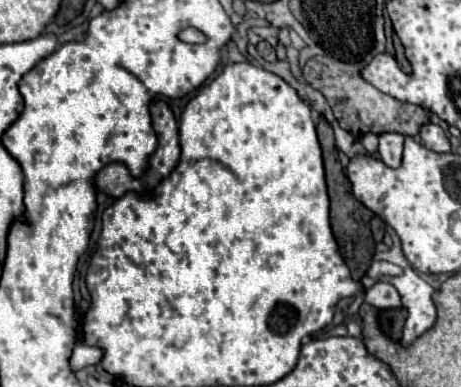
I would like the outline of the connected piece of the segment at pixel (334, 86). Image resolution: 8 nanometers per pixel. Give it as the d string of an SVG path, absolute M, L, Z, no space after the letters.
M319 55L307 61L307 65L303 67L303 77L309 81L309 85L317 91L321 91L325 95L325 99L329 101L339 125L353 133L353 109L357 111L357 127L359 133L387 133L387 131L395 131L401 135L417 135L419 127L423 123L429 121L429 111L419 107L419 105L411 105L411 103L403 103L393 99L391 95L381 93L379 89L375 89L371 83L363 81L361 75L361 67L353 65L353 63L343 63L337 61L329 55Z

